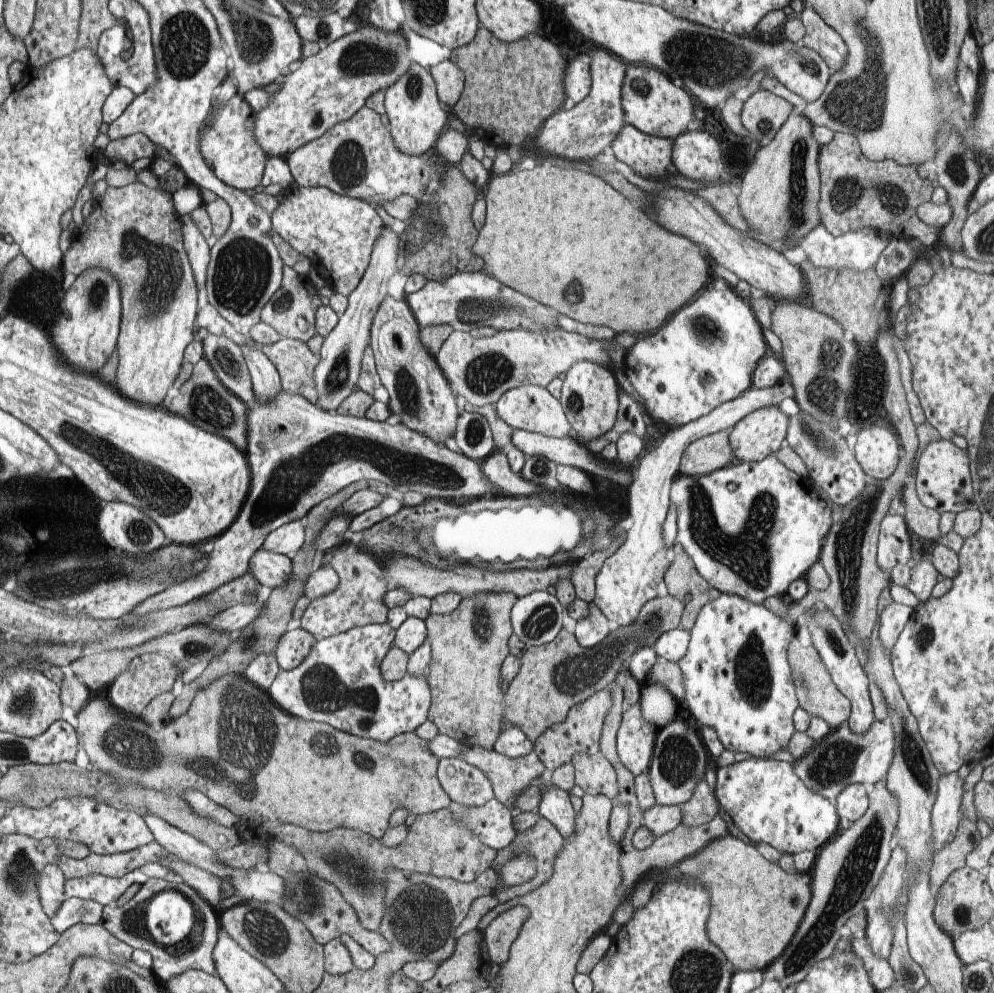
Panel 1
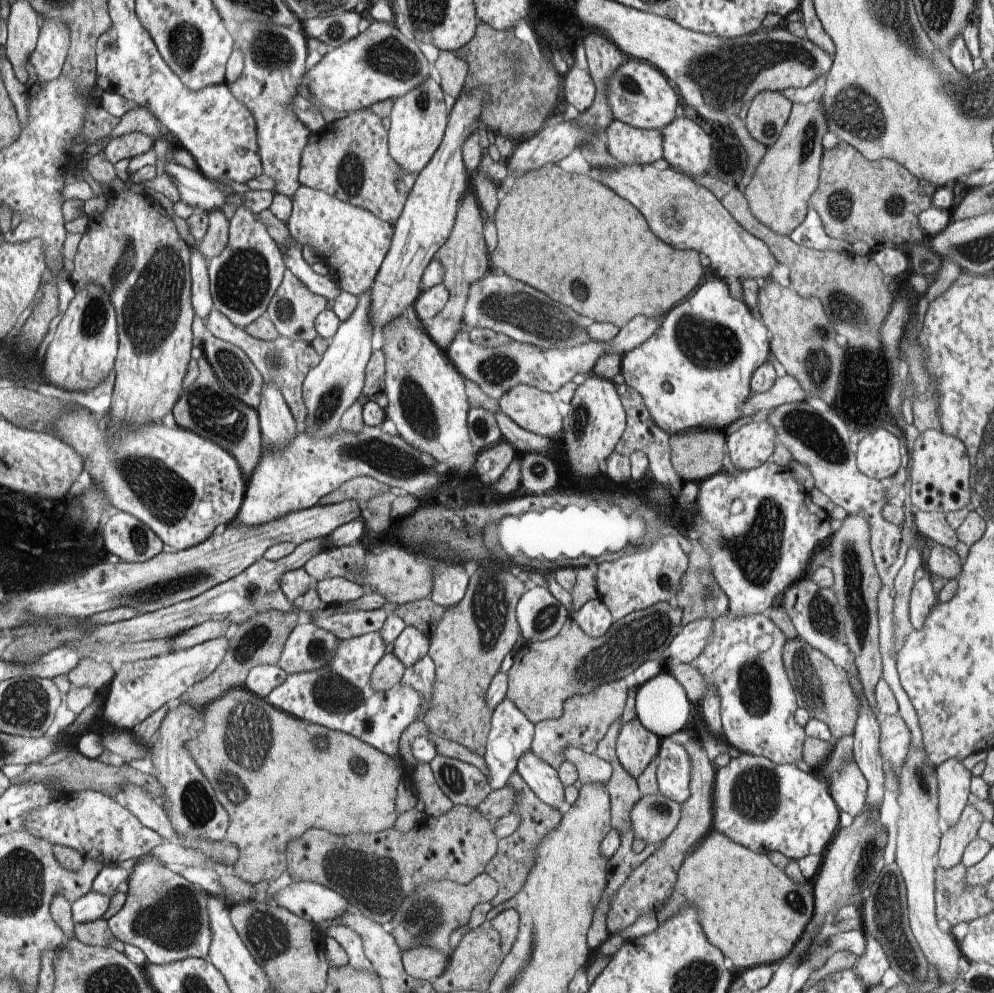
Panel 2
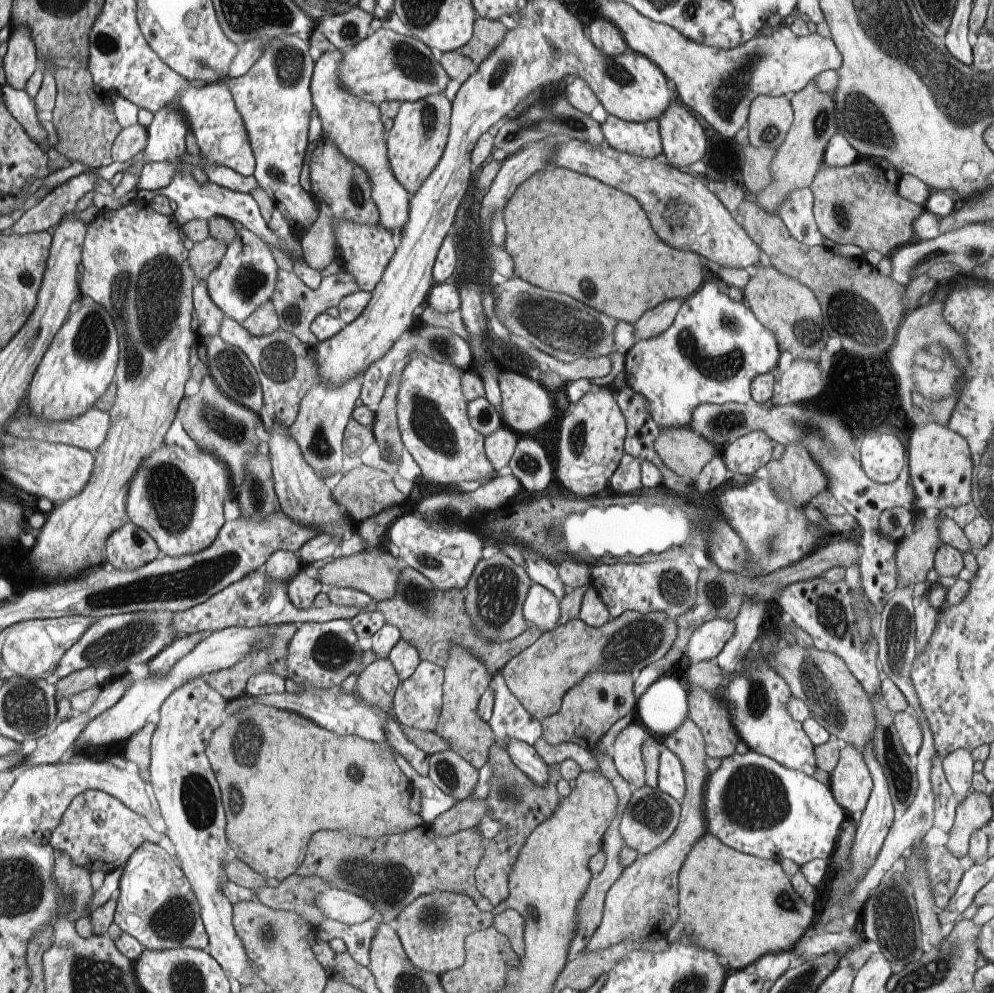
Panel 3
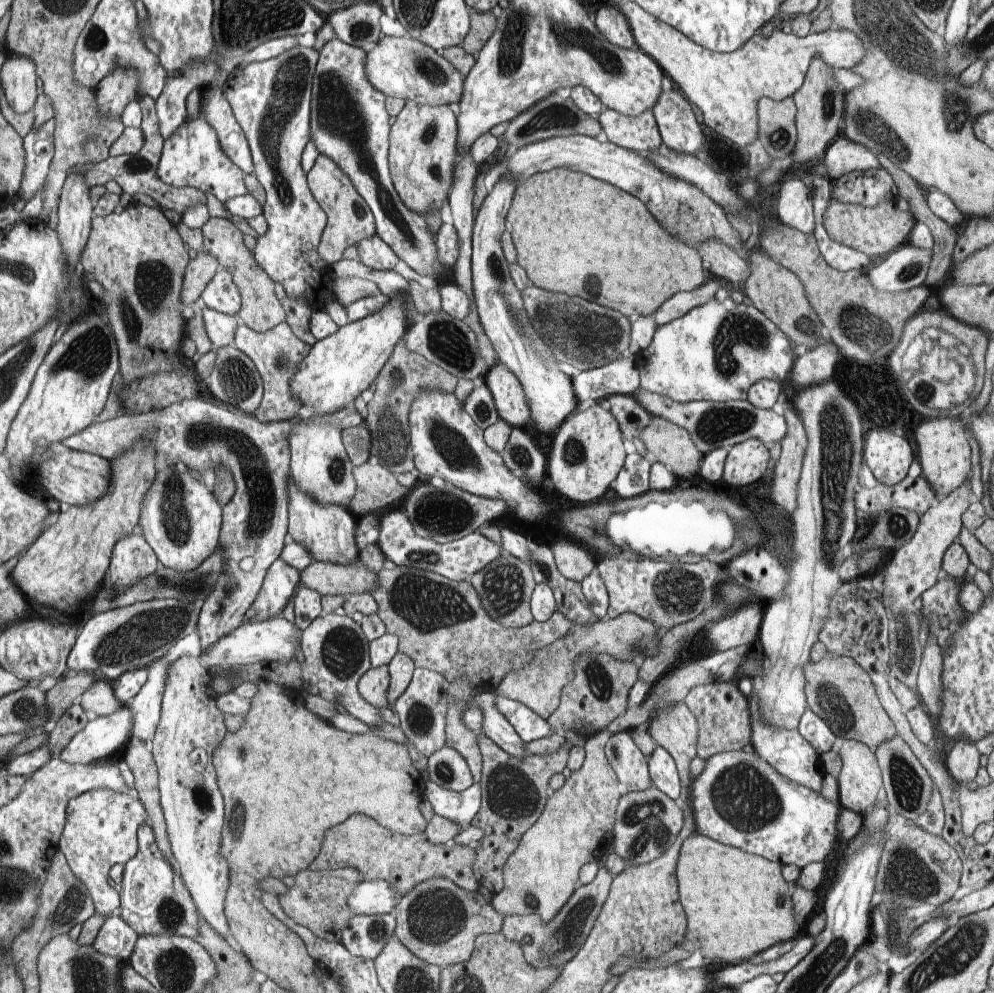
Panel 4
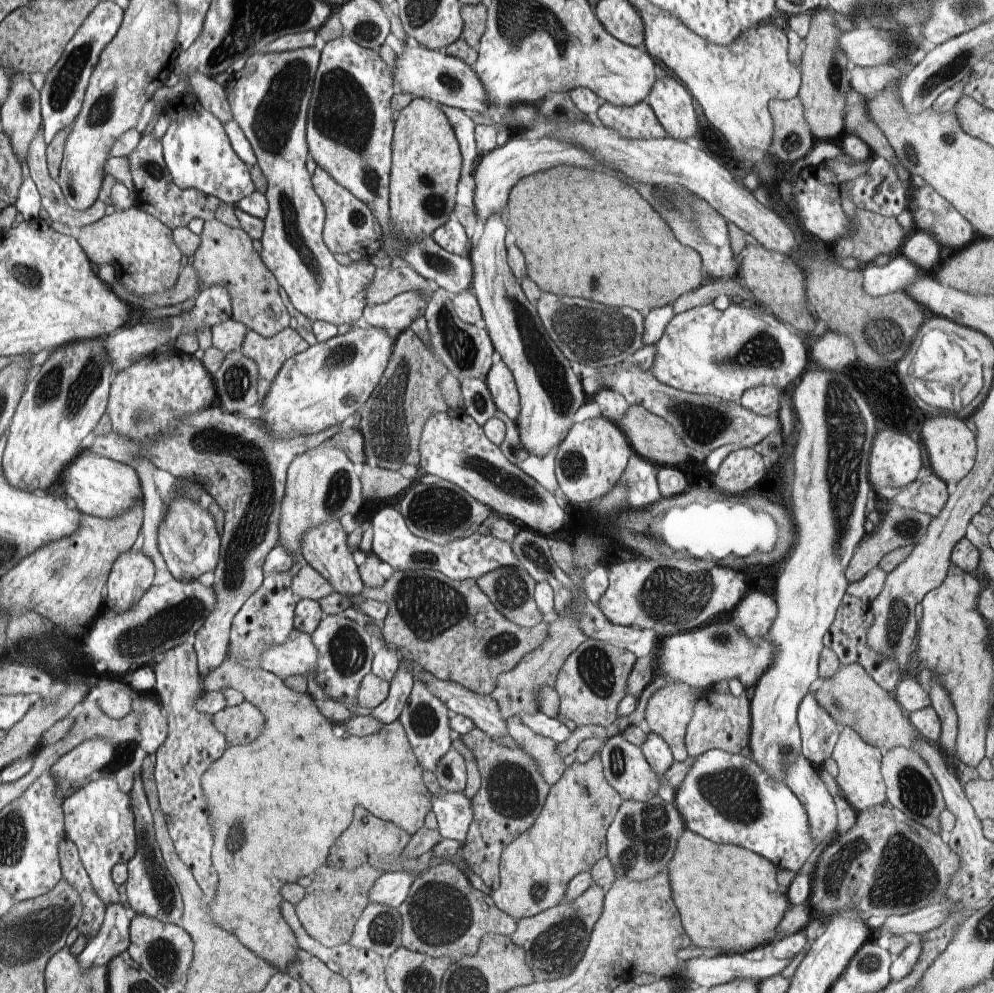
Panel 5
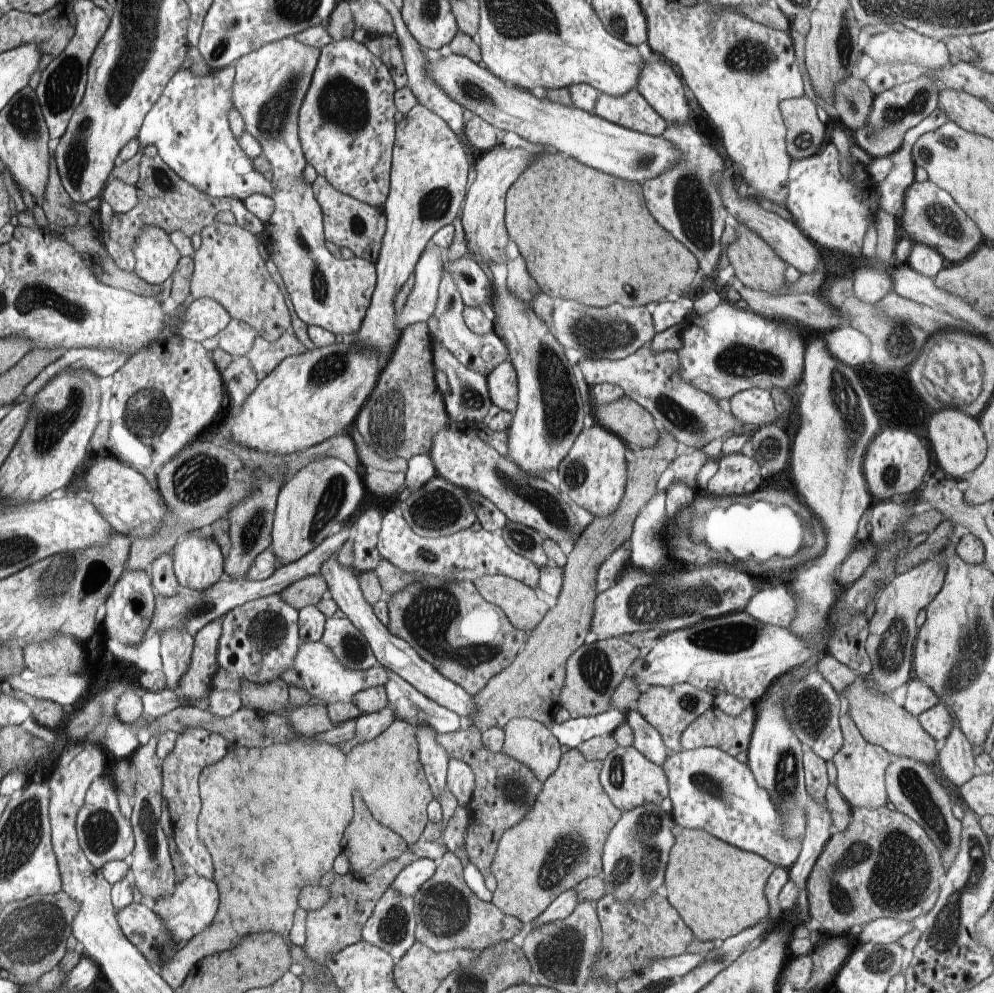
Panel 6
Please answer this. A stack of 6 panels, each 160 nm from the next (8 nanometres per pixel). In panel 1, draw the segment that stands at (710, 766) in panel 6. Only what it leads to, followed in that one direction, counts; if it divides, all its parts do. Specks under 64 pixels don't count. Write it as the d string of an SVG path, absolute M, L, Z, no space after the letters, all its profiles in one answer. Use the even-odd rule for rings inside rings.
M751 757L717 768L715 797L719 815L728 825L730 836L746 841L746 844L769 844L778 852L797 855L804 851L817 851L840 832L836 804L819 792L808 788L794 772L792 764L770 758Z

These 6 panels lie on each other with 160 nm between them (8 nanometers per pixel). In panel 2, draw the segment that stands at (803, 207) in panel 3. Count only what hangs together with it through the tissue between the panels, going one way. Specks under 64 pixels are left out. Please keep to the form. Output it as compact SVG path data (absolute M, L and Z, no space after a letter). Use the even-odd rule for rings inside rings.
M811 206L807 209L807 214L802 224L789 235L789 238L798 245L818 251L843 252L850 250L850 248L852 248L852 252L856 250L864 251L860 246L850 245L848 242L827 236L823 231L819 215Z

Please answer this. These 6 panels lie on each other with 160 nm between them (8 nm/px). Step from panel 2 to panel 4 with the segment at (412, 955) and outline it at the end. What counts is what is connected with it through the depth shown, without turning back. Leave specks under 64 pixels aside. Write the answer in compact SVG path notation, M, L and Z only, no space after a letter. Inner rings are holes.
M435 876L418 883L397 902L393 911L396 918L395 936L410 952L428 964L438 965L440 968L452 964L466 963L475 947L475 940L482 933L500 933L505 919L494 907L477 891L468 892L459 887L453 880Z

